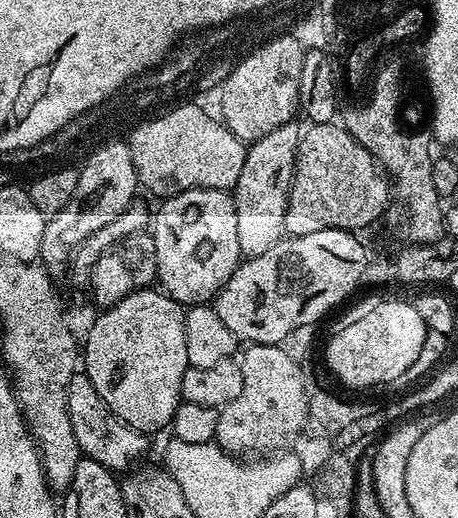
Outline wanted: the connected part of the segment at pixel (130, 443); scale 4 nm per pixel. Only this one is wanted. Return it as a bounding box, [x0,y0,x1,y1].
[67,371,147,471]

